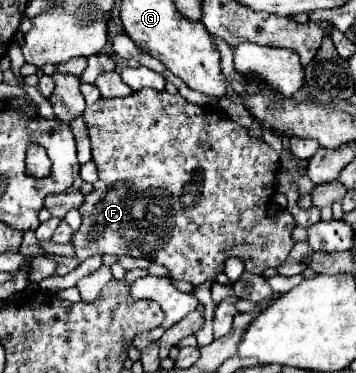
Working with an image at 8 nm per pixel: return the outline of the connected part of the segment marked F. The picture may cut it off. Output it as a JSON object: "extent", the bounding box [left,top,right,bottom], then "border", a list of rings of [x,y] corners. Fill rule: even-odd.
{"extent":[71,88,295,284],"border":[[[143,88],[139,92],[129,94],[127,98],[111,98],[111,100],[103,100],[99,98],[93,106],[87,106],[83,112],[83,120],[87,124],[87,132],[89,132],[89,140],[91,140],[91,152],[93,152],[93,162],[99,168],[99,178],[93,184],[93,192],[89,192],[85,196],[85,202],[81,204],[79,212],[83,218],[81,228],[71,236],[71,244],[75,248],[75,258],[79,262],[99,254],[113,254],[113,256],[133,256],[133,258],[145,258],[149,262],[161,264],[169,270],[173,280],[183,280],[189,284],[203,284],[207,280],[213,280],[217,274],[223,272],[223,262],[231,256],[241,258],[245,264],[245,270],[253,272],[253,274],[263,274],[265,268],[273,266],[281,266],[285,262],[285,258],[289,256],[289,250],[293,248],[293,240],[291,240],[291,232],[295,228],[295,220],[291,213],[281,210],[277,215],[277,220],[269,220],[267,218],[267,204],[271,202],[271,196],[275,194],[275,186],[277,186],[277,170],[279,170],[279,154],[261,138],[251,138],[249,130],[245,130],[243,126],[239,126],[237,122],[225,118],[223,114],[215,112],[215,110],[207,110],[203,106],[195,106],[189,104],[181,94],[167,94],[151,90],[151,88]]]}

